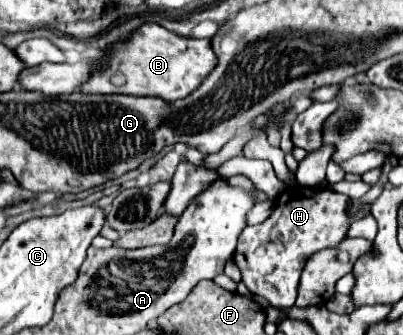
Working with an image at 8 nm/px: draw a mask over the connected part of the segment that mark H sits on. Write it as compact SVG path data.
M292 186L292 192L284 190L274 200L272 214L256 226L244 228L238 240L234 262L242 272L242 282L252 294L264 296L272 306L292 308L298 294L298 280L304 262L324 250L332 248L346 238L348 220L348 196L330 188L306 188Z

